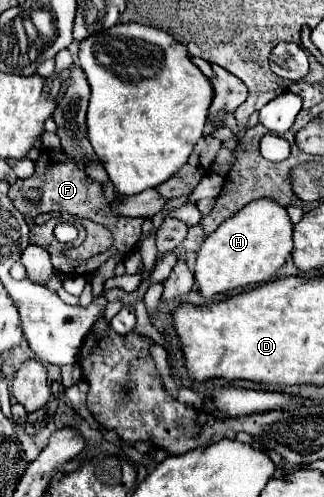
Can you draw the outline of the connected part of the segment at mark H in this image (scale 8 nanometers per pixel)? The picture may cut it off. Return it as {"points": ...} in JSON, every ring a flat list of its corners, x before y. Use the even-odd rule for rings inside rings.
{"points":[[269,199,251,201,249,205,245,205,245,209,237,213,237,217,221,223,197,251,195,281,201,295,211,297,253,283,271,281,271,277,287,261,287,255,293,249,291,231,293,223,283,205,277,205]]}

